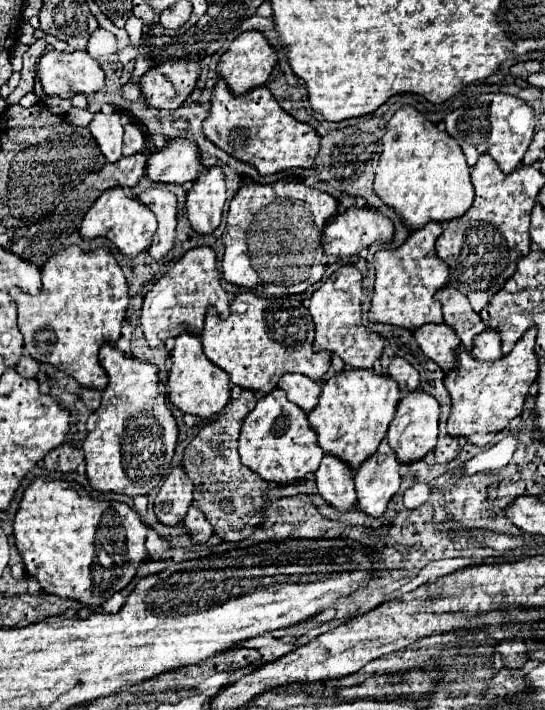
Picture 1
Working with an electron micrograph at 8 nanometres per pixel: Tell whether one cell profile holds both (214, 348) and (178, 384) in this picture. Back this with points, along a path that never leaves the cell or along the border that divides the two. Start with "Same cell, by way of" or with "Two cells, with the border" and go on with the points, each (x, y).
Two cells, with the border (200, 334), (206, 358), (213, 362), (214, 366), (221, 367), (222, 370), (226, 371), (226, 374), (229, 374), (232, 386)

